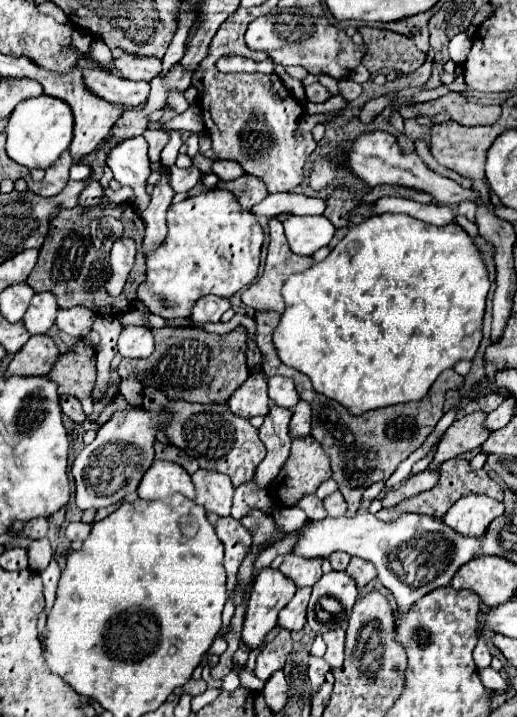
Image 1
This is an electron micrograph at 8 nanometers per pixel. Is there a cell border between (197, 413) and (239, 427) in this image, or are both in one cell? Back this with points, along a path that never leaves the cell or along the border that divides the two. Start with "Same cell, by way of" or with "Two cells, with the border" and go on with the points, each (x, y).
Same cell, by way of (231, 423)

